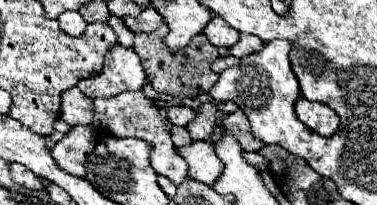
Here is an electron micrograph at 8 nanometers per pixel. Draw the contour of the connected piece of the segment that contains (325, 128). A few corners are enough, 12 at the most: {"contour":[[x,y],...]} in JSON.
{"contour":[[295,102],[299,120],[319,136],[339,128],[339,116],[325,104]]}

